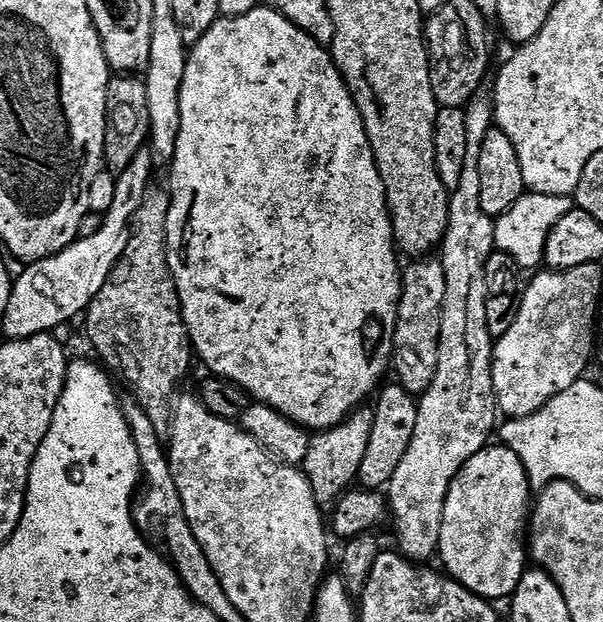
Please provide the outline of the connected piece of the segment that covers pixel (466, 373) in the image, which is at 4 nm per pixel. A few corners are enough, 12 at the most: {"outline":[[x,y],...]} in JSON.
{"outline":[[479,147],[467,159],[439,246],[439,363],[387,486],[402,557],[439,550],[447,491],[498,424]]}

